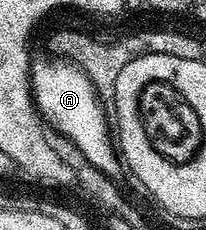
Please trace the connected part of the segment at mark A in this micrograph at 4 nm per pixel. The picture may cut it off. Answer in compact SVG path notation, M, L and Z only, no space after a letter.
M50 54L44 57L44 60L30 61L29 75L33 99L46 123L69 137L87 162L97 170L103 171L109 177L118 177L121 160L117 155L112 133L108 129L107 119L103 116L103 107L99 105L95 87L89 82L87 75L70 60Z

